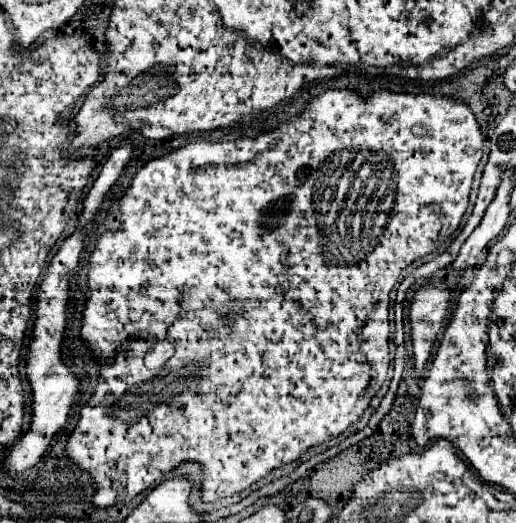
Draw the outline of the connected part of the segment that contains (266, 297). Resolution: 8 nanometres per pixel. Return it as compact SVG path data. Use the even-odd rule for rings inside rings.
M325 91L323 95L317 95L311 103L309 109L299 115L293 117L285 123L279 123L279 127L273 133L261 133L255 138L244 137L234 141L222 141L211 143L210 141L195 141L178 148L177 151L157 157L153 161L149 161L143 169L139 169L139 173L133 177L129 189L125 191L123 199L121 199L121 227L117 231L105 231L97 243L95 243L95 251L91 253L91 265L89 265L89 303L83 311L83 329L81 329L81 337L89 343L89 347L95 351L95 357L99 357L103 361L101 365L101 381L95 387L93 397L89 399L89 403L81 409L81 419L75 427L75 431L71 433L69 441L67 441L67 455L83 469L91 475L93 483L95 483L95 497L93 503L97 507L109 507L109 505L119 505L125 503L129 499L133 499L135 495L139 495L141 491L145 491L149 485L153 485L157 479L161 479L165 473L169 473L171 469L175 469L181 461L199 461L203 465L203 501L217 501L221 497L229 497L237 491L247 489L251 483L263 479L269 471L297 459L307 447L317 445L327 441L329 437L335 437L339 433L343 433L351 423L355 423L361 413L365 411L365 407L369 405L371 397L379 391L383 379L387 377L387 369L389 369L389 317L387 317L387 309L389 309L389 293L393 289L393 285L399 281L401 271L413 263L415 259L435 251L439 245L443 245L443 241L459 227L467 205L469 205L469 191L471 191L471 183L473 183L473 175L475 169L481 161L481 147L483 147L483 135L481 129L475 121L475 115L471 113L471 109L465 103L459 103L451 97L435 97L435 95L409 95L409 93L375 93L371 95L367 101L361 101L361 97L357 97L351 91ZM161 339L169 339L175 345L175 355L167 361L165 367L161 367L159 371L149 371L143 363L143 357L147 353L149 347L153 347L157 341Z

